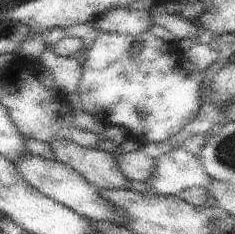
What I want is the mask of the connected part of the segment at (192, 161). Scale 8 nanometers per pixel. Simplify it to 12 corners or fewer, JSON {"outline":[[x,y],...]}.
{"outline":[[183,147],[159,156],[147,185],[179,196],[205,186],[200,157]]}

